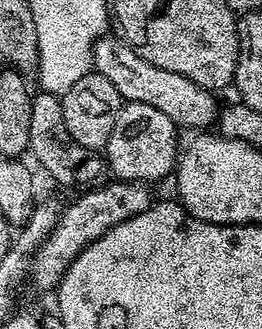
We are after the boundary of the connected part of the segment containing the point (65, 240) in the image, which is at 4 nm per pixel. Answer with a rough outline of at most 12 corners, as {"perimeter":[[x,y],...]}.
{"perimeter":[[147,183],[81,191],[30,261],[40,292],[114,226],[150,210]]}

